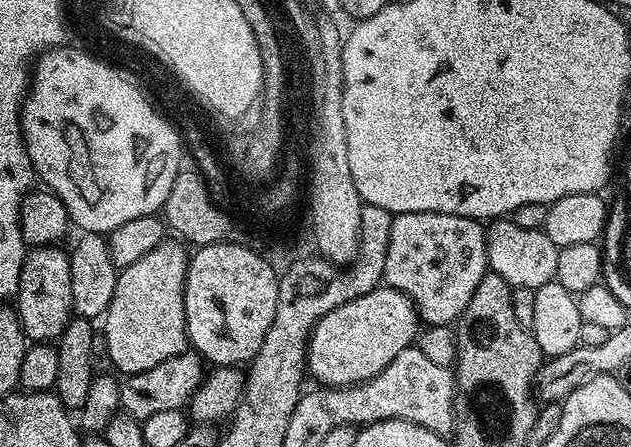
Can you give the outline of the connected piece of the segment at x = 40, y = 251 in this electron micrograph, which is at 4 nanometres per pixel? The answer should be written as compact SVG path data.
M40 245L27 252L16 294L16 312L26 340L30 343L54 343L75 316L72 303L70 254L58 245Z

